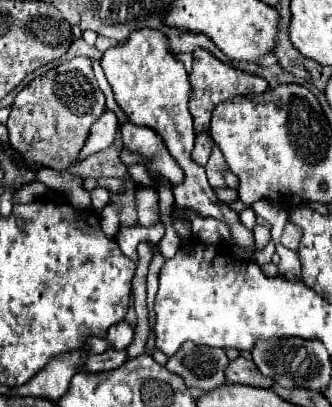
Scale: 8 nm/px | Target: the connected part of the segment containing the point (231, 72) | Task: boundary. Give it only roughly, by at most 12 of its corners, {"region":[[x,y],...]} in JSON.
{"region":[[207,49],[193,51],[189,113],[209,129],[211,109],[263,93],[263,77],[239,71]]}

